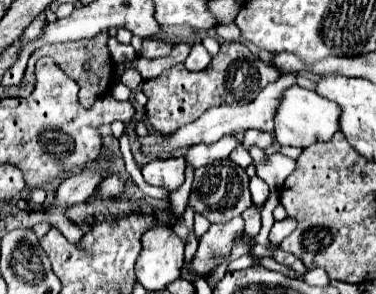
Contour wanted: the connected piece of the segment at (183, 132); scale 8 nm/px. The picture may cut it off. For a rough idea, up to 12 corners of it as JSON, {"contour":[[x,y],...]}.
{"contour":[[280,75],[250,105],[214,107],[180,127],[158,155],[248,129],[274,133],[274,109],[294,75]]}

